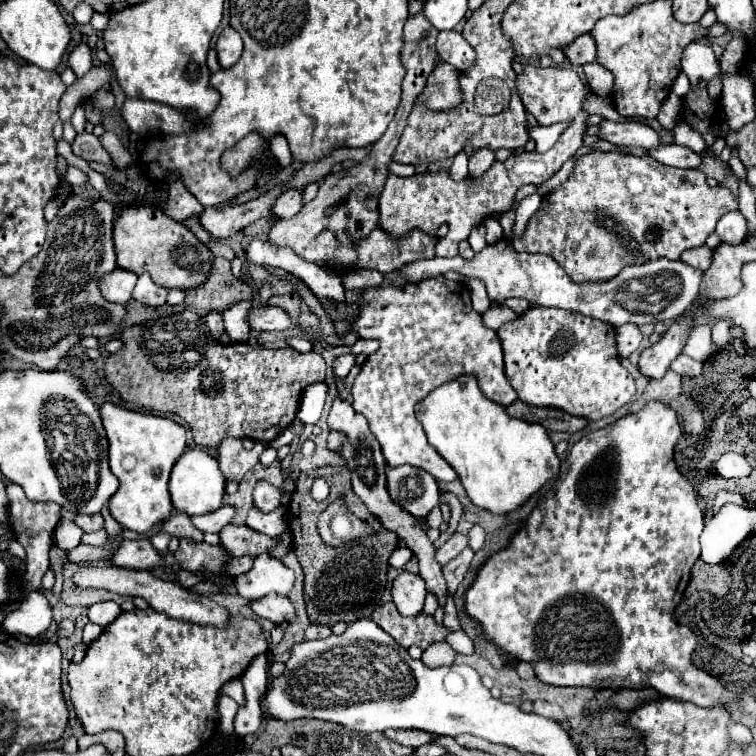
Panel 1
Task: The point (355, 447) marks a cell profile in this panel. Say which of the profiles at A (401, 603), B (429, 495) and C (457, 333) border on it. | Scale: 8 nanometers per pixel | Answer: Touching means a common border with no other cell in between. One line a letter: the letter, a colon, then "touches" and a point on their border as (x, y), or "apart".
A: touches (423, 582)
B: touches (393, 500)
C: touches (372, 432)

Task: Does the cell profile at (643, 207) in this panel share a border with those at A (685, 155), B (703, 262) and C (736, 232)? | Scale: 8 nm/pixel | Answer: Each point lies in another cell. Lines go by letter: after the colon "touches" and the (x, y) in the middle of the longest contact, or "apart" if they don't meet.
A: touches (670, 165)
B: touches (690, 249)
C: touches (722, 216)

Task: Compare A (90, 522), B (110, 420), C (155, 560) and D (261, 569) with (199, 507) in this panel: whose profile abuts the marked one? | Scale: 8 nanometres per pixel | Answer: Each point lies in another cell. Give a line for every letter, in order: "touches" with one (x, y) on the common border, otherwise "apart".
A: apart
B: touches (168, 481)
C: apart
D: apart

